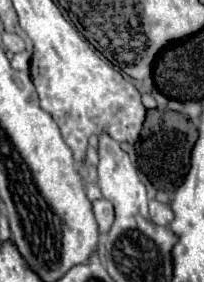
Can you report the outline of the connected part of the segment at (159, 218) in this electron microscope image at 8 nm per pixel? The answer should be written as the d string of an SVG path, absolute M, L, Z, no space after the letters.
M151 200L149 212L151 212L151 220L159 226L169 226L173 222L173 210L169 204L161 204L157 200Z

